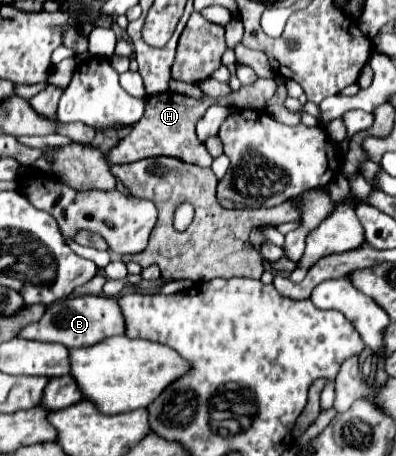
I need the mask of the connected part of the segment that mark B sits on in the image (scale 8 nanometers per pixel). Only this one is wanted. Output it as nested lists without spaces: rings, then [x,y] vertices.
[[[81,295],[81,297],[67,297],[49,305],[45,315],[37,323],[29,323],[19,331],[19,337],[41,343],[59,343],[71,349],[71,347],[87,347],[111,335],[123,335],[123,333],[125,333],[125,321],[115,299],[105,295]]]

